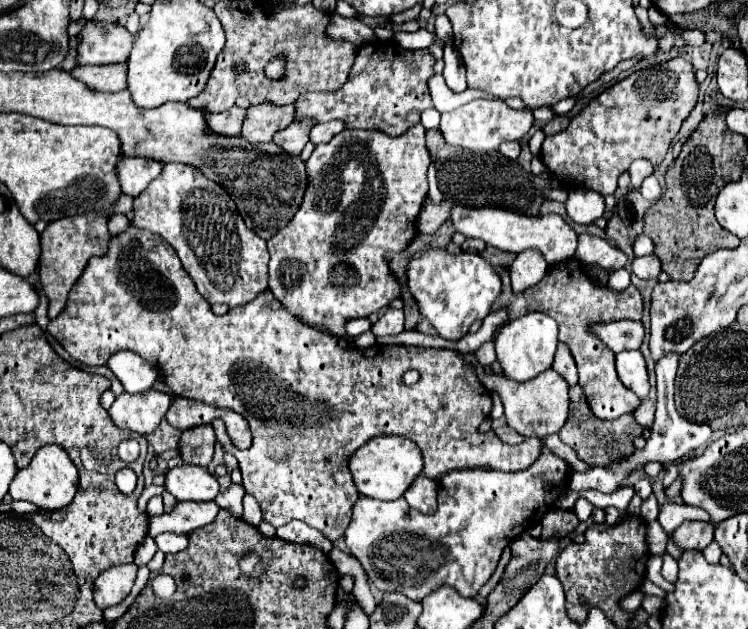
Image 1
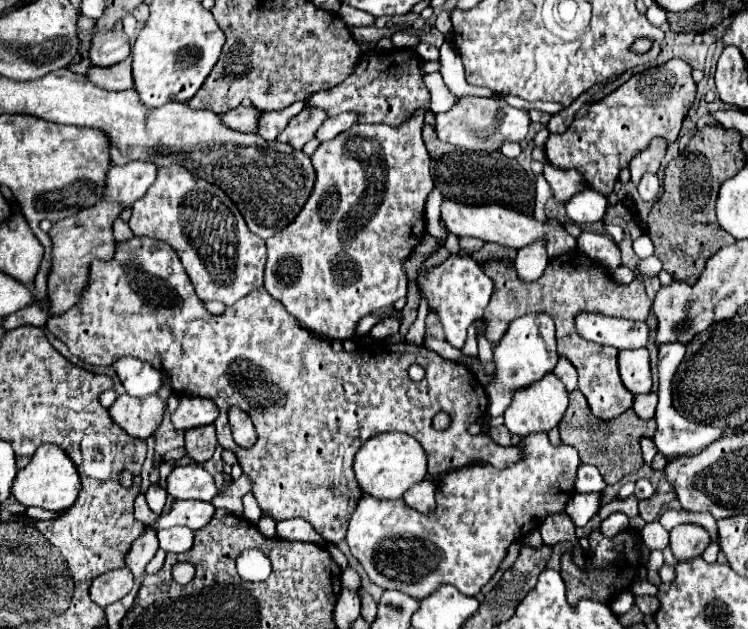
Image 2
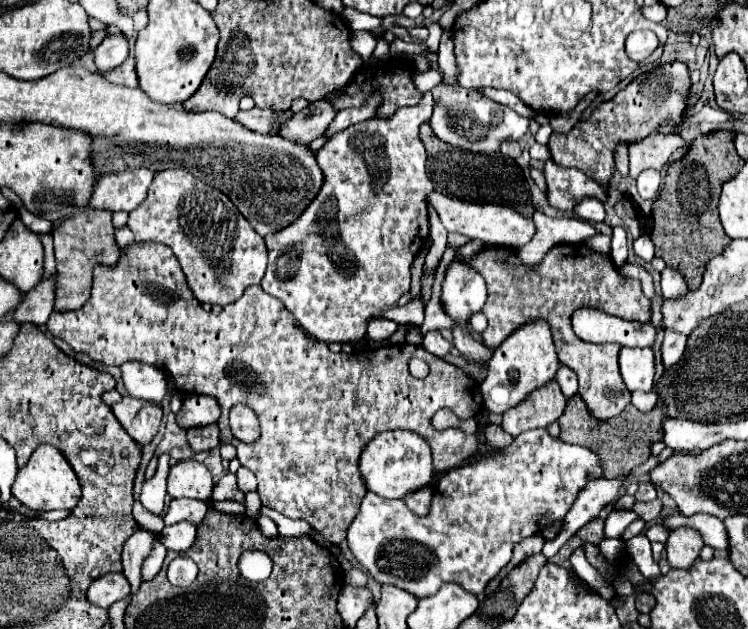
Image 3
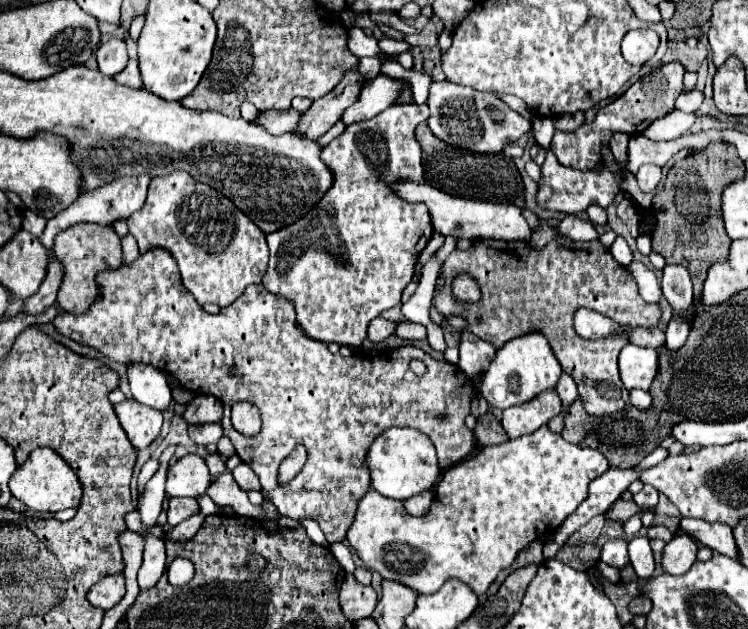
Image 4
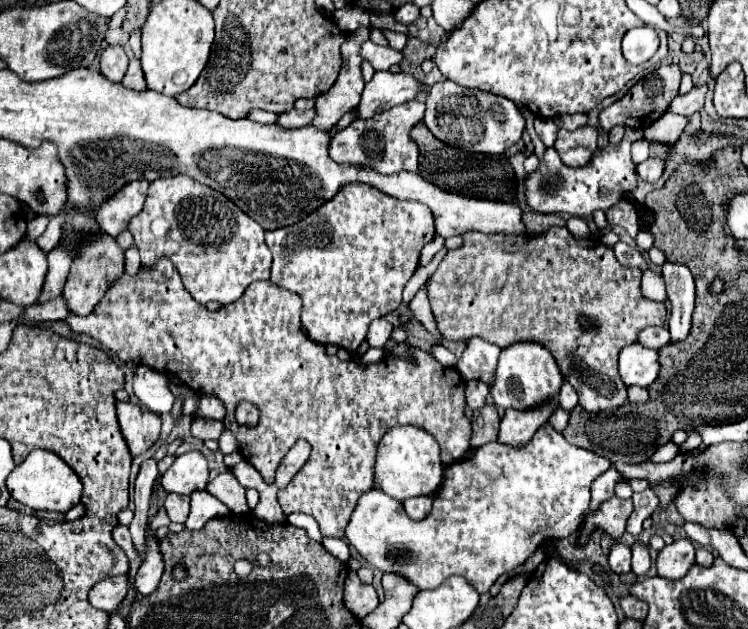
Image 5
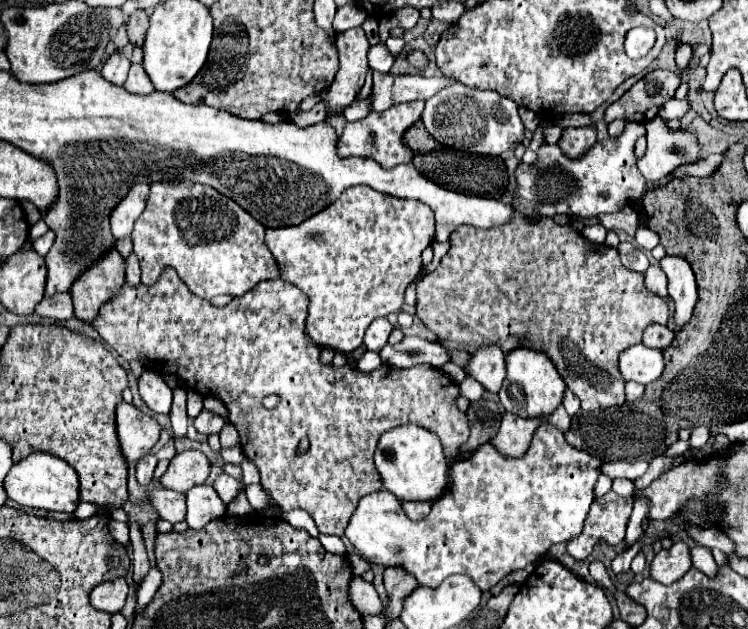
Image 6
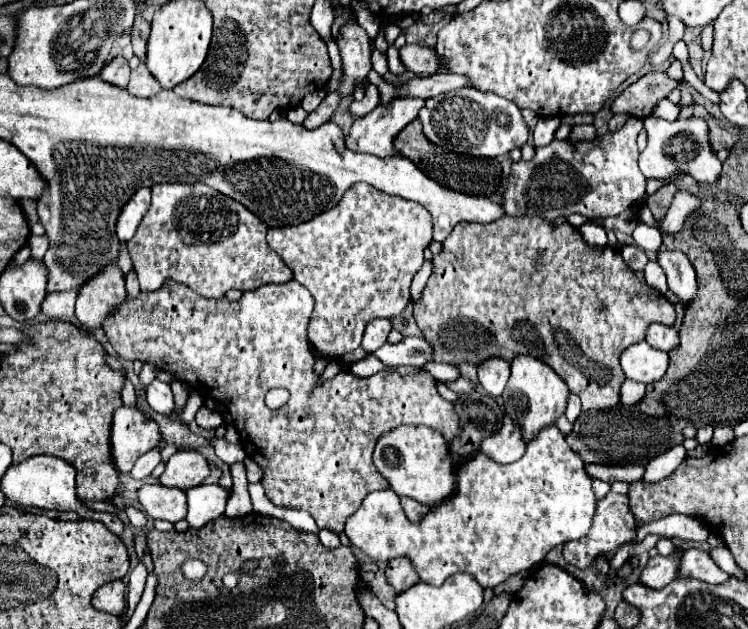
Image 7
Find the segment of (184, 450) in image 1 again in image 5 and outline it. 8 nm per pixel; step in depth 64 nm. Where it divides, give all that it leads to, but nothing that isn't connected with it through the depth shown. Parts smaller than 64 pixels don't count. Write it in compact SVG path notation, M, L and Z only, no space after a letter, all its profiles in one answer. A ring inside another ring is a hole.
M196 418L192 422L192 436L206 442L206 440L218 440L224 430L224 424L220 420L202 420Z

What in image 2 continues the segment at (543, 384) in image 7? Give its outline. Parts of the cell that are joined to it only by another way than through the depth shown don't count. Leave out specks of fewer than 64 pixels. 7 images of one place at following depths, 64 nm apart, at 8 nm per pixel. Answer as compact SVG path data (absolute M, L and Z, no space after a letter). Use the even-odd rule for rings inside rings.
M526 314L526 316L516 318L494 348L496 376L494 376L494 382L486 386L486 394L490 402L488 414L492 418L502 416L510 404L512 392L516 388L530 386L532 382L540 380L544 374L552 372L556 366L556 360L558 360L558 352L556 352L554 320L548 314Z

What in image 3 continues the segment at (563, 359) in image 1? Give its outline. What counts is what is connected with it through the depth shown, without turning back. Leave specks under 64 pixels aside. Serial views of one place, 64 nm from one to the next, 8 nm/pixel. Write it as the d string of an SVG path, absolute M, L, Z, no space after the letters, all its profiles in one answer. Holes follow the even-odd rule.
M560 366L556 372L556 382L560 384L562 392L566 398L572 398L578 392L578 380L576 380L576 372L572 372L568 366Z

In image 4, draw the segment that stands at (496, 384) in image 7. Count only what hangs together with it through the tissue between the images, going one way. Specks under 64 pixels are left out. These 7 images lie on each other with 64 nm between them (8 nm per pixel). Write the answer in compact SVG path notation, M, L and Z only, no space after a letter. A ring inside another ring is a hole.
M468 330L460 332L460 362L458 362L458 366L468 376L484 374L494 358L494 354L496 354L496 348L492 344L480 340L478 336L474 336Z

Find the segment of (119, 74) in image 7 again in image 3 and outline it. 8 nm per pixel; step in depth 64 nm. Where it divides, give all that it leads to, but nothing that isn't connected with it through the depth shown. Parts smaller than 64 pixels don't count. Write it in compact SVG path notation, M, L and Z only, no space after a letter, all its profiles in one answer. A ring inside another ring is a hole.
M108 34L96 48L98 70L112 70L128 58L128 40L124 34Z

